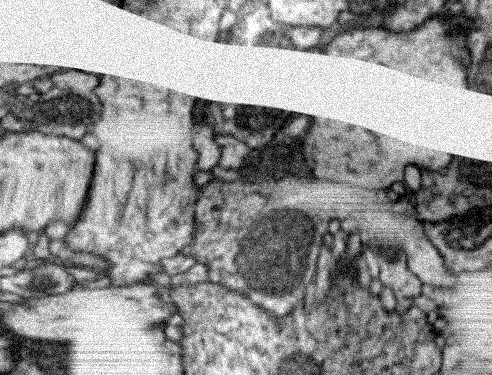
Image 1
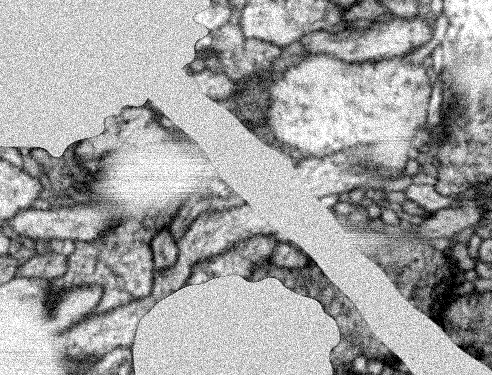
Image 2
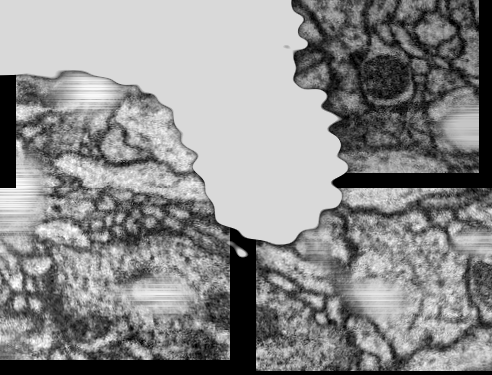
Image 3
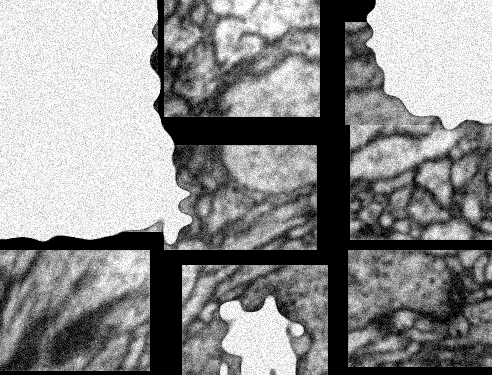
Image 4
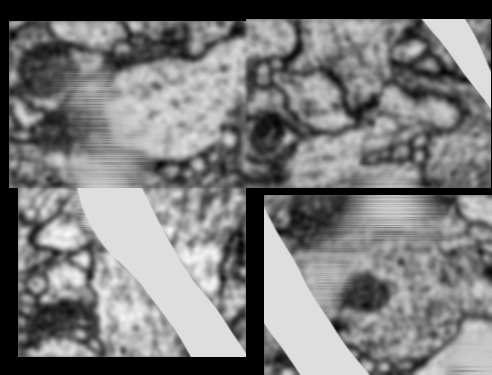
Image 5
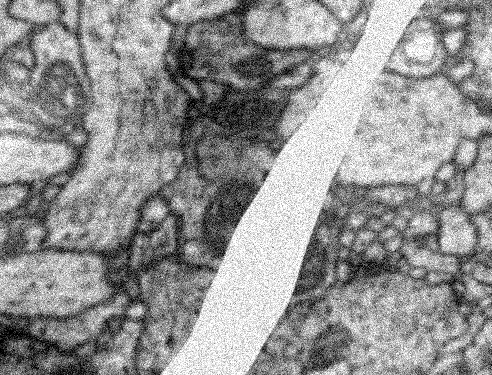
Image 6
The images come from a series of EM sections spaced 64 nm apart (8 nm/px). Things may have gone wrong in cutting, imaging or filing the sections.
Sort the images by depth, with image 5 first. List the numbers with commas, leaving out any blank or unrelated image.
5, 1, 6, 2, 4, 3

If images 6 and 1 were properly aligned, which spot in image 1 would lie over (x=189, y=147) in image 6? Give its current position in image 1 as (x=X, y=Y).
(x=204, y=215)

